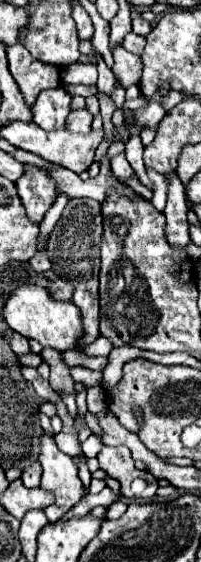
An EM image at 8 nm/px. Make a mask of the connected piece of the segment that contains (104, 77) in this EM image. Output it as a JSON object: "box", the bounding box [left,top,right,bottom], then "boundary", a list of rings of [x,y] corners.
{"box":[96,52,116,96],"boundary":[[[99,52],[96,55],[96,59],[98,70],[98,80],[96,86],[100,93],[110,96],[116,86],[115,76],[112,70],[107,67]]]}

